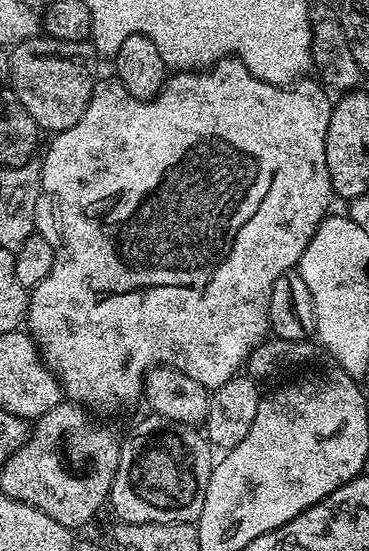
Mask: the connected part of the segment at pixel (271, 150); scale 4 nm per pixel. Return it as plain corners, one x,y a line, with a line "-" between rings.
234,59
220,61
210,71
176,72
174,75
168,76
162,93
158,97
151,98
150,101
142,101
133,95
129,95
129,91
125,86
120,85
118,80
110,80
96,80
95,90
91,96
89,107
85,107
85,115
81,115
81,119
77,119
77,123
73,123
73,127
69,127
69,131
61,131
60,133
54,134
50,138
51,146
48,147
47,154
41,157
41,168
43,171
43,184
41,189
46,196
47,193
51,196
51,201
55,204
55,217
59,220
59,229
63,232
63,238
57,241
55,262
49,271
49,275
45,275
45,279
41,279
41,283
36,289
30,290
29,300
27,302
27,315
25,318
26,332
30,333
31,337
35,340
35,345
39,348
39,354
42,355
43,362
55,374
59,384
63,387
64,394
70,400
86,407
88,410
94,411
96,414
115,413
122,405
131,405
138,397
140,400
144,396
143,378
147,376
150,369
156,368
156,366
170,367
181,371
185,375
189,375
189,379
197,379
197,383
204,385
208,391
213,391
217,387
221,387
229,379
236,377
240,370
246,366
251,352
262,341
268,340
269,326
267,316
269,315
269,295
273,291
273,283
277,283
277,279
281,279
281,275
292,272
298,266
305,247
309,247
309,243
313,239
317,227
323,222
323,218
328,216
330,209
327,208
330,207
331,201
333,202
329,167
325,163
325,135
329,131
329,119
331,118
333,101
332,98
327,98
328,90
318,80
315,82
307,81
311,79
300,79
290,87
265,83
261,79
254,77
241,62

